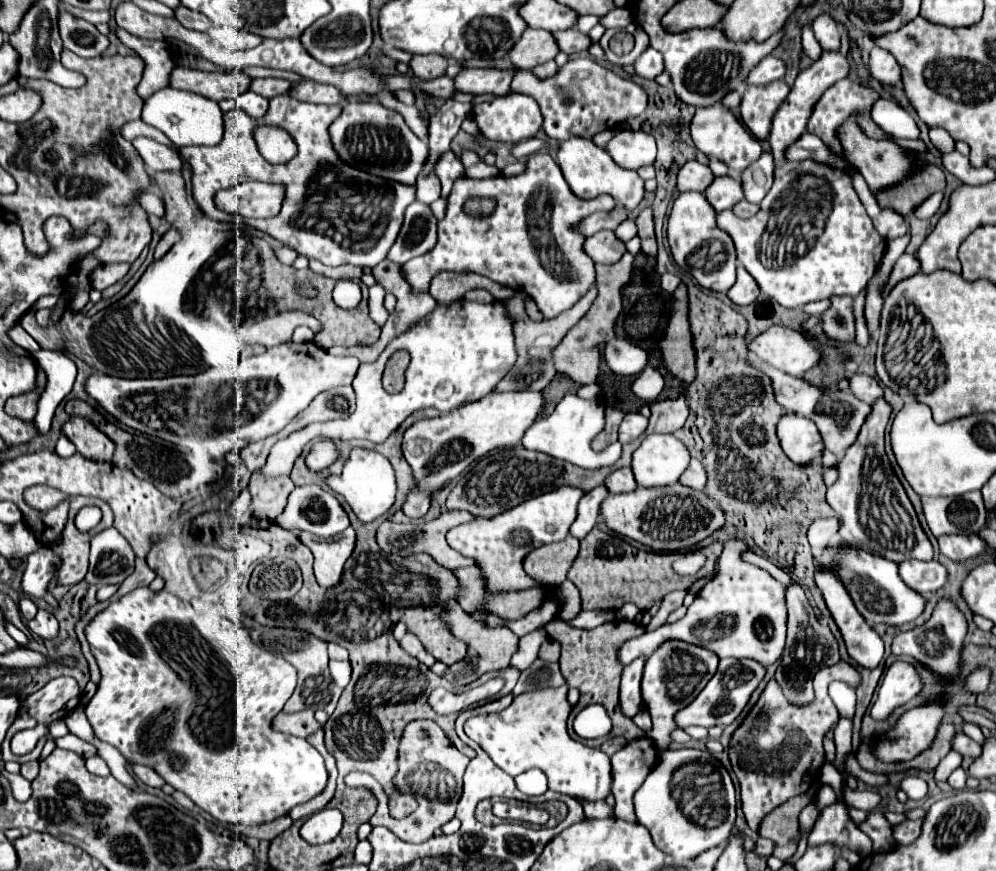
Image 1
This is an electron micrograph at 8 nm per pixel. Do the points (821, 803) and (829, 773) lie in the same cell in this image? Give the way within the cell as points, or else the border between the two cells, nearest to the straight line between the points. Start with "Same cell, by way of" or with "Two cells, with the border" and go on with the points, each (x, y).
Two cells, with the border (823, 784), (830, 784), (830, 786), (833, 788), (833, 791), (835, 792), (836, 800)

